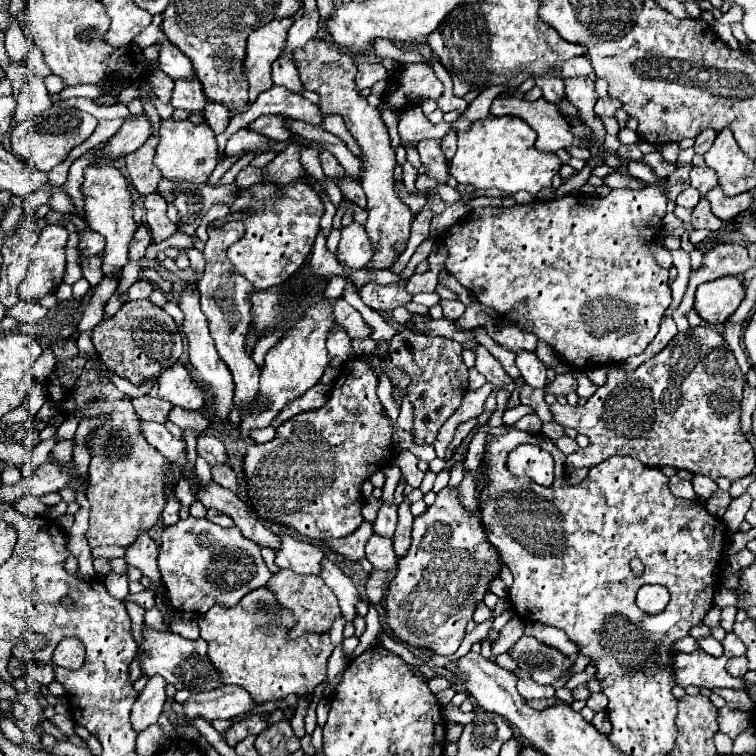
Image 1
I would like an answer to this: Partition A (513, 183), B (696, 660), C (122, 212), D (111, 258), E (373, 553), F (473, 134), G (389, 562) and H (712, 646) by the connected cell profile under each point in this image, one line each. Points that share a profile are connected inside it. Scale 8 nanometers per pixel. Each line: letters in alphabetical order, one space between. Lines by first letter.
A F
B
C D
E G
H

